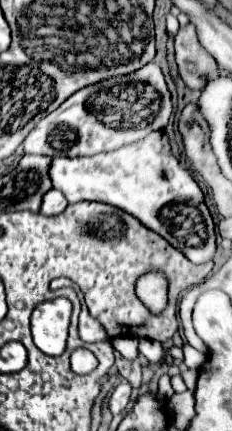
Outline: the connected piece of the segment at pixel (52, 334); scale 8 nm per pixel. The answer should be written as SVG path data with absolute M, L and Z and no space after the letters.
M54 299L40 303L32 311L32 339L34 345L42 349L46 355L62 355L66 349L68 337L68 321L70 321L72 305L68 299Z

